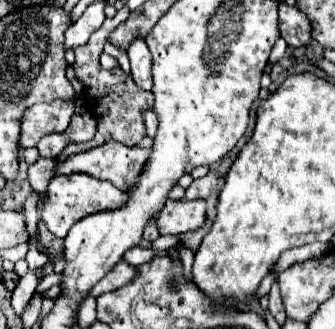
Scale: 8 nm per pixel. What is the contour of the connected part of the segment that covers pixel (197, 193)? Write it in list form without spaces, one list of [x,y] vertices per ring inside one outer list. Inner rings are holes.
[[[211,170],[207,176],[195,180],[195,182],[187,188],[185,200],[197,200],[197,198],[203,198],[203,200],[205,200],[205,198],[209,198],[209,196],[215,192],[217,184],[219,184],[219,176]]]

